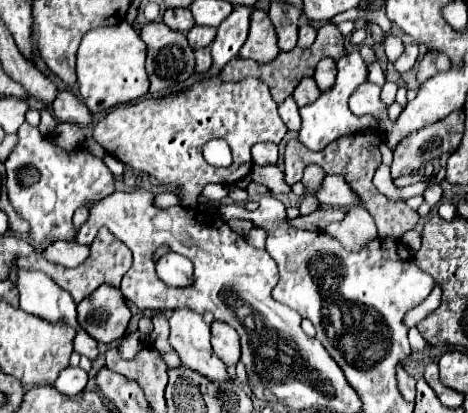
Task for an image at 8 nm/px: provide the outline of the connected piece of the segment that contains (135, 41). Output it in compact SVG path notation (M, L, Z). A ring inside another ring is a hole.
M120 22L110 28L90 30L82 38L82 44L78 48L78 60L76 60L78 90L86 106L94 114L98 114L98 112L106 112L116 104L132 102L146 96L150 90L150 80L144 62L146 62L146 46L130 24Z

